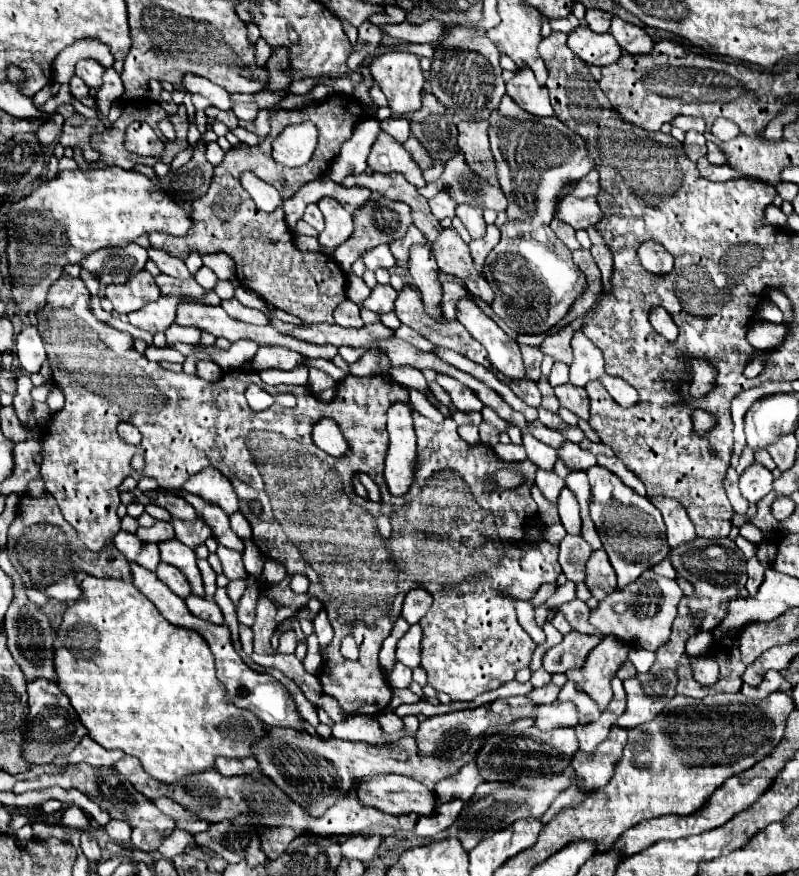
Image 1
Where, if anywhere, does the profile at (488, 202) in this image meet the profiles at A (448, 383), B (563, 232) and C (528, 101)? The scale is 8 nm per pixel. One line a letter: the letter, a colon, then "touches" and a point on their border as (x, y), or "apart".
A: apart
B: apart
C: apart

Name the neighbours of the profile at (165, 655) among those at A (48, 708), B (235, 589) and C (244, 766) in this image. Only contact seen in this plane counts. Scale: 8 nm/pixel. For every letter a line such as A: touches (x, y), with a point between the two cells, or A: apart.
A: touches (71, 706)
B: apart
C: touches (230, 757)

